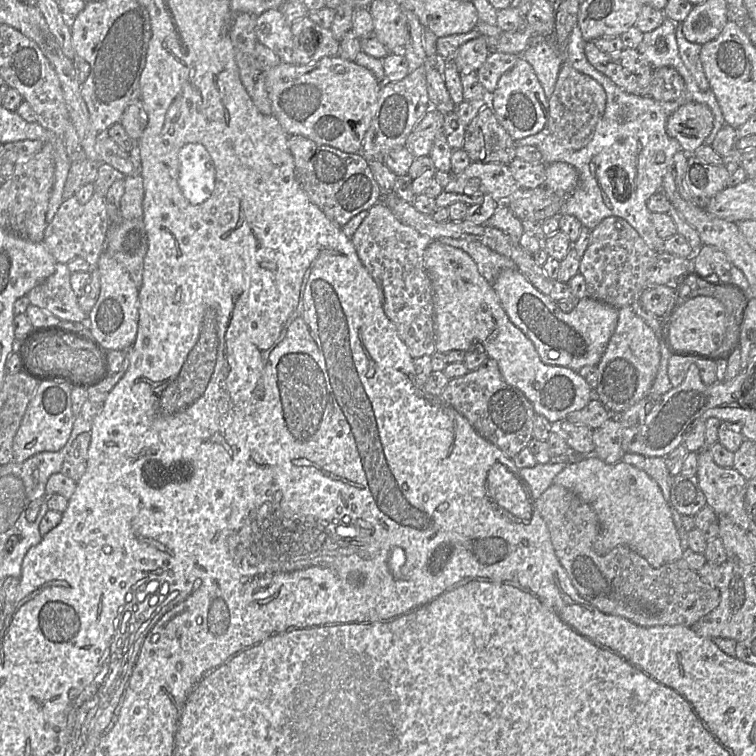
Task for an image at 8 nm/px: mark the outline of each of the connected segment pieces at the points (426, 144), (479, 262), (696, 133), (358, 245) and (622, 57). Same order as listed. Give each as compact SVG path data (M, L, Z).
M430 108L408 136L405 148L415 157L429 156L434 138L443 132L445 114Z
M440 237L437 241L466 252L475 262L480 274L490 284L496 280L501 271L516 268L512 260L479 242L450 237Z
M689 102L680 106L666 124L667 134L678 141L682 150L693 153L705 144L713 130L713 114L705 104Z
M378 202L367 212L366 218L350 237L357 255L381 289L384 312L396 327L398 335L407 346L411 357L414 359L431 356L436 352L434 305L431 281L424 266L424 251L433 240L403 224L385 203Z
M586 42L584 52L588 62L630 94L668 102L681 97L686 89L683 77L672 67L652 66L636 49L624 48L618 52L601 51L593 42Z

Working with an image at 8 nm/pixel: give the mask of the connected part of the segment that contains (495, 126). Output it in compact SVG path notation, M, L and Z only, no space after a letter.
M485 106L466 126L463 150L472 162L508 165L516 159L516 142L497 121L491 107Z

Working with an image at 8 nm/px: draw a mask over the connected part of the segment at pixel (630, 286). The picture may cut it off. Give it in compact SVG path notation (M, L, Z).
M609 216L603 219L591 230L589 244L579 264L588 297L616 308L631 305L647 286L647 272L656 254L623 218Z

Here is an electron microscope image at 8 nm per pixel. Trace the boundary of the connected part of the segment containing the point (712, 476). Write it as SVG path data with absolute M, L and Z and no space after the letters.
M708 449L698 453L696 477L707 505L719 517L727 517L744 530L749 530L745 509L747 480L734 468L717 465Z

